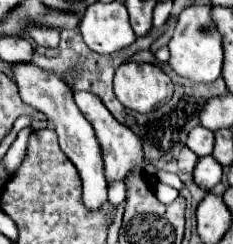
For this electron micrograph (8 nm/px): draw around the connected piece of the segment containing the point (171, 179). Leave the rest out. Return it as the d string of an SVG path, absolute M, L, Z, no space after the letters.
M159 171L159 175L157 175L157 179L161 181L161 183L167 183L167 185L171 185L171 187L175 187L177 191L181 191L185 185L183 185L183 181L179 179L179 175L175 175L175 173L165 173L165 171Z

